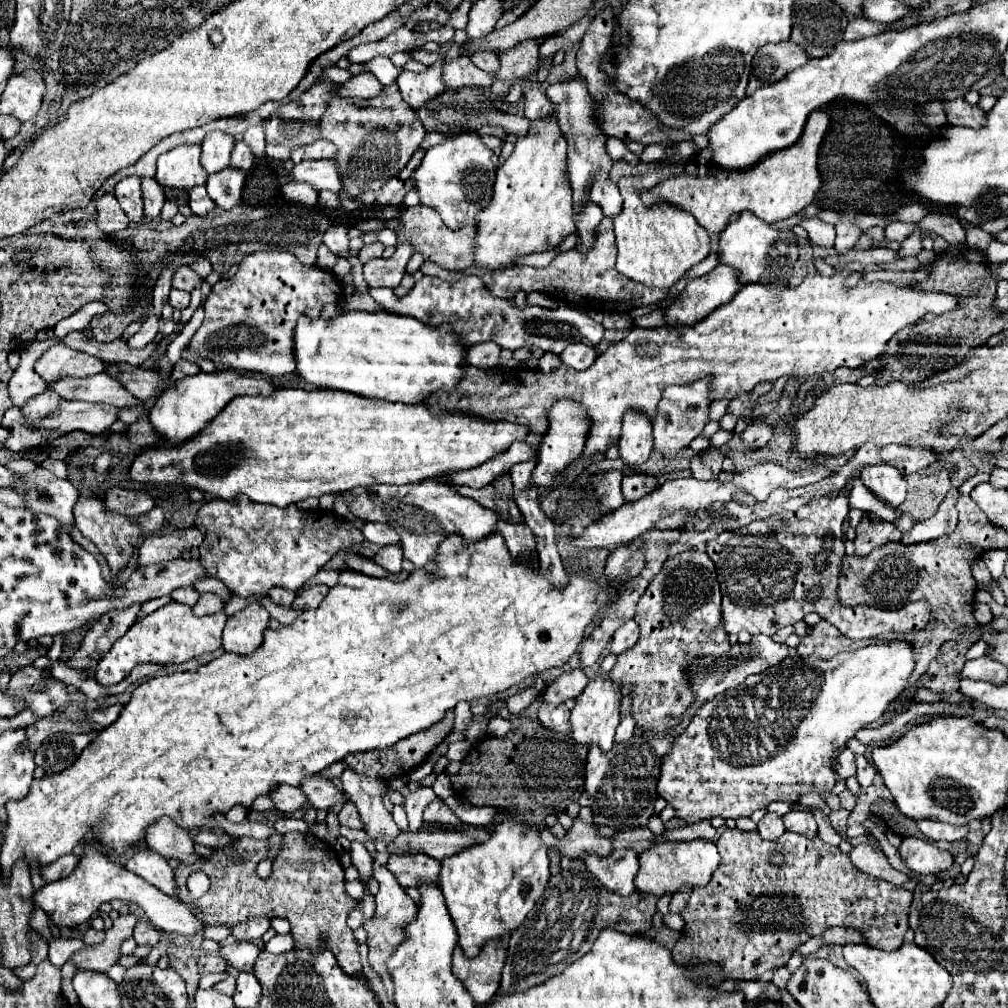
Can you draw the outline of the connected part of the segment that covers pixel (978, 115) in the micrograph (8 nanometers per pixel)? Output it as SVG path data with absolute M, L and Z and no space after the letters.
M959 97L955 101L945 101L945 111L947 111L949 123L959 125L959 127L979 129L987 121L985 119L987 113L983 109L979 109L977 105L969 105L963 97Z

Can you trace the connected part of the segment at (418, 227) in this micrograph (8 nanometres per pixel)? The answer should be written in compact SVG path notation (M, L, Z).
M427 205L409 207L399 215L401 229L397 229L399 241L413 243L415 251L423 253L427 261L433 261L449 271L463 271L473 265L475 261L475 227L463 227L459 231L451 231L443 225L439 213Z

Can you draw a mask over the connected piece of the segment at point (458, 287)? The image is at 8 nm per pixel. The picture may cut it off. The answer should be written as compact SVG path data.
M423 275L405 297L397 297L391 289L369 289L369 295L389 313L409 315L431 327L449 325L459 341L469 345L493 341L513 351L525 345L535 345L543 351L561 353L571 343L587 339L583 343L597 345L603 339L603 325L595 323L585 311L569 305L561 305L557 309L545 309L537 305L517 307L515 301L503 301L501 297L495 297L477 275L463 275L453 283Z

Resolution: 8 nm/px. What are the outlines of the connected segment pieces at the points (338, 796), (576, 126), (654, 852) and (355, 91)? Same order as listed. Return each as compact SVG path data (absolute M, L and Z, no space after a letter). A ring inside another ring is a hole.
M321 775L303 777L299 789L303 791L303 795L309 799L309 803L315 809L329 809L329 807L337 805L341 799L345 799L343 791L337 789L329 779L325 779Z
M577 77L571 83L549 83L545 93L553 101L559 117L559 127L569 141L569 179L573 187L573 201L575 205L581 205L581 201L585 201L583 191L587 187L589 175L611 169L611 161L605 153L605 135L591 123L593 103L583 77Z
M691 839L691 841L653 841L651 847L639 853L639 873L635 877L635 887L651 895L675 893L681 885L689 883L691 887L707 885L713 871L719 865L719 853L713 841Z
M359 73L357 77L349 79L347 83L343 83L339 89L339 95L343 97L363 97L363 99L373 99L383 91L383 85L379 83L379 79L373 73Z

